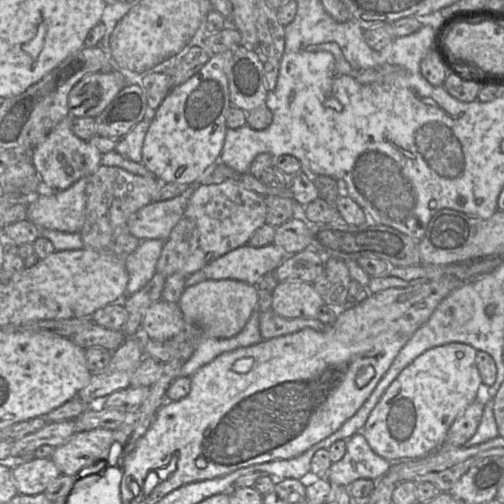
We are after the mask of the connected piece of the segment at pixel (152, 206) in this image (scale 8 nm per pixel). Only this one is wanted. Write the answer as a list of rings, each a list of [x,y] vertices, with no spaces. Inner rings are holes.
[[[194,182],[179,196],[170,200],[151,202],[150,204],[144,206],[143,208],[132,214],[128,220],[129,233],[141,241],[146,239],[158,239],[166,241],[167,238],[170,236],[173,228],[182,218],[187,203],[192,196],[194,190],[198,186],[200,185],[196,185]]]

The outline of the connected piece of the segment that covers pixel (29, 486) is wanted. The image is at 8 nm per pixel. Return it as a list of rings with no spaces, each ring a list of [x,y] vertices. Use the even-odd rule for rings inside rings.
[[[35,458],[15,465],[11,472],[18,493],[25,495],[43,493],[48,485],[62,474],[51,458]]]

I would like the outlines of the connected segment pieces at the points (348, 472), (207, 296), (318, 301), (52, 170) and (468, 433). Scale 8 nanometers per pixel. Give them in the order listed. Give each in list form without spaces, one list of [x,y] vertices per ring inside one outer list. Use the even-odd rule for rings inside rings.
[[[358,432],[346,440],[343,458],[332,463],[325,478],[334,486],[348,487],[357,479],[377,481],[391,467],[391,462],[376,454],[365,436]]]
[[[205,280],[185,288],[178,305],[187,323],[199,326],[207,338],[231,338],[246,325],[257,309],[258,289],[238,280]]]
[[[279,282],[272,292],[272,310],[283,318],[312,318],[323,305],[323,297],[307,282]]]
[[[68,115],[62,119],[48,136],[31,151],[31,162],[44,189],[51,191],[67,189],[80,178],[94,173],[101,165],[102,153],[99,149],[73,133],[73,118],[75,117]]]
[[[475,400],[450,426],[443,445],[463,446],[476,432],[482,419],[484,404]]]

